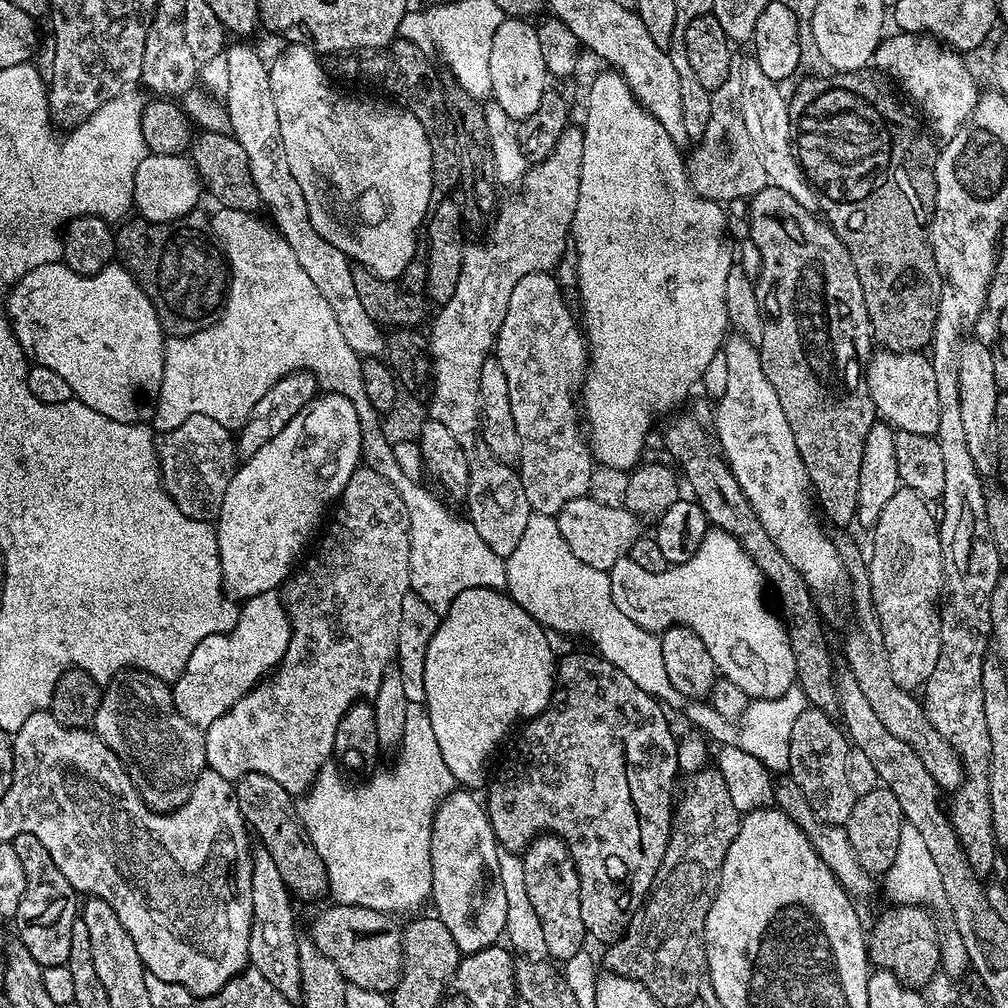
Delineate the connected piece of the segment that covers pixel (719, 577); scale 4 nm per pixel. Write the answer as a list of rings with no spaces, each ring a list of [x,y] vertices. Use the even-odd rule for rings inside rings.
[[[706,535],[694,557],[679,565],[688,568],[689,629],[704,642],[717,671],[725,679],[734,682],[751,699],[766,700],[784,696],[792,687],[789,632],[781,617],[766,608],[762,596],[763,576],[753,559],[742,550],[741,544],[733,536]]]

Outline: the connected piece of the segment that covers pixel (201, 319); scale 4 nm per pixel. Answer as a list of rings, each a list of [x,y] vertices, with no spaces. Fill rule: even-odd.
[[[193,210],[166,224],[153,224],[140,218],[136,218],[133,224],[123,224],[115,229],[116,256],[138,282],[146,298],[150,298],[165,333],[169,337],[189,336],[211,326],[223,309],[230,273],[223,251],[212,235],[209,217],[203,216],[200,210]]]

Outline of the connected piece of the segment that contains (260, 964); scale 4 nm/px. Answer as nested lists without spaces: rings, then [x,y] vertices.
[[[255,847],[252,857],[251,908],[252,924],[248,958],[250,966],[270,983],[282,998],[296,1002],[301,999],[302,970],[298,962],[300,940],[296,936],[296,918],[292,914],[293,897],[282,882],[278,866],[266,849]]]

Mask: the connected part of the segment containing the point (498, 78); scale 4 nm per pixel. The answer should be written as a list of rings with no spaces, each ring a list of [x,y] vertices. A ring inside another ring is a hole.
[[[506,18],[498,26],[490,48],[491,95],[506,116],[521,120],[534,114],[547,89],[548,75],[536,28],[525,19]]]

